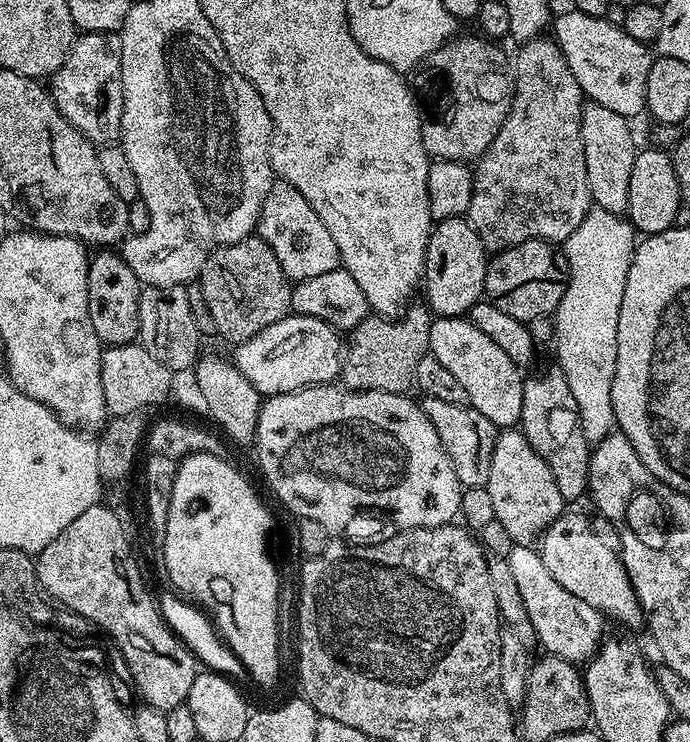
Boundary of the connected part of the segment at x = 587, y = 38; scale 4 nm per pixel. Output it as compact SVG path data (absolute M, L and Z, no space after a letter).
M575 10L559 16L560 13L551 21L550 32L566 58L566 66L570 66L570 74L578 78L585 97L591 103L606 106L606 110L614 110L614 114L635 118L639 112L643 113L646 108L644 87L654 59L653 53L648 53L649 45L630 38L621 25L611 24L602 16Z

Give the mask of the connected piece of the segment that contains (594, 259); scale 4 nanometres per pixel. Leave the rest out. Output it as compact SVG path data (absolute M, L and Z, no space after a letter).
M590 214L582 218L582 226L562 242L562 255L568 263L568 285L562 302L554 313L556 320L556 360L578 402L578 418L582 422L582 434L589 442L606 438L616 428L614 406L610 402L610 386L614 386L614 366L618 362L618 310L622 310L622 294L626 294L626 274L630 274L630 262L636 252L638 233L631 220L624 216Z

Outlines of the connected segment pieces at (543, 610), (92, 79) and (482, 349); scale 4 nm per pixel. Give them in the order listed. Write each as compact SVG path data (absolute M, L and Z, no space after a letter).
M513 544L507 556L510 562L510 571L514 574L514 579L518 585L518 591L522 594L522 602L526 605L526 614L530 614L530 626L534 626L539 647L544 647L543 651L549 656L557 656L563 660L569 660L570 663L577 666L583 665L596 655L600 649L602 637L605 635L604 623L605 617L590 602L582 602L582 598L577 598L566 590L556 579L550 570L546 570L546 562L542 562L539 551L535 547L527 544Z
M86 32L75 37L64 64L50 77L52 100L62 118L97 146L112 146L120 139L124 109L121 54L122 42L117 33Z
M436 316L430 326L430 342L428 343L429 353L450 370L450 375L462 385L466 390L468 404L478 414L490 418L490 422L498 430L512 430L520 423L522 414L522 390L524 389L525 377L520 376L521 365L514 363L511 358L498 347L498 342L486 334L474 322L470 322L464 316Z

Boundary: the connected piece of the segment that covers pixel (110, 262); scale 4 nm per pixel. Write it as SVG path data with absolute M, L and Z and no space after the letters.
M100 250L88 262L88 313L101 345L131 344L140 330L138 306L142 285L119 251Z

